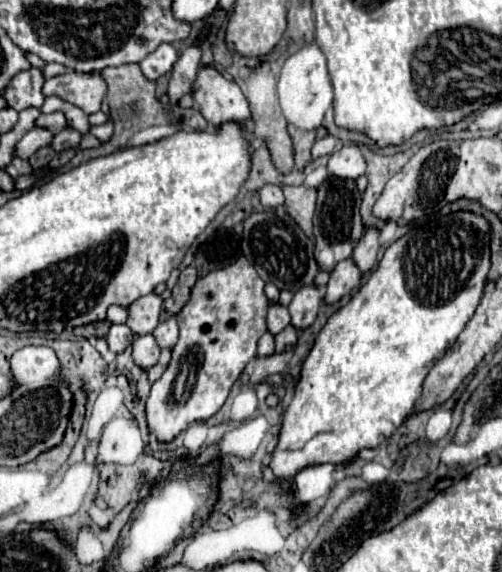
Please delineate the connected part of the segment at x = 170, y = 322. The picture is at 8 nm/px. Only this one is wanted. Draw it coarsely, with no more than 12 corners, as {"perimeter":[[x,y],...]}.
{"perimeter":[[177,319],[161,321],[153,331],[159,347],[177,341]]}

